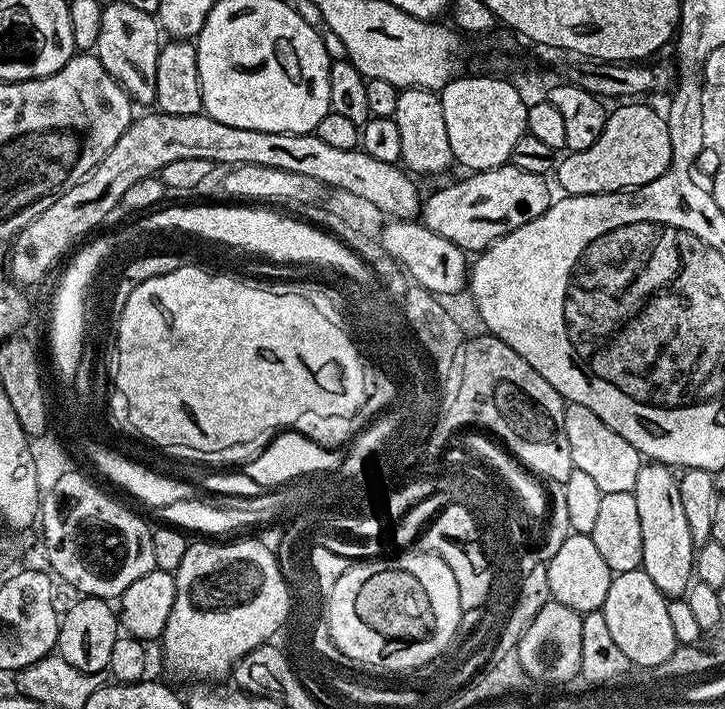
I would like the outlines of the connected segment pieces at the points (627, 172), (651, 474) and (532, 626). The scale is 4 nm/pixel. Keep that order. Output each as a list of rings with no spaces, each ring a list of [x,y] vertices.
[[[624,102],[613,107],[608,113],[608,121],[598,134],[598,142],[594,146],[586,146],[586,150],[568,152],[557,163],[554,177],[560,183],[564,196],[597,196],[600,192],[623,192],[641,188],[646,182],[654,182],[671,164],[670,135],[667,134],[667,122],[663,115],[652,108],[647,108],[644,102]]]
[[[655,462],[643,463],[638,472],[638,481],[633,492],[638,505],[638,518],[641,519],[643,538],[642,570],[650,575],[651,581],[661,593],[669,598],[683,597],[691,587],[695,571],[696,545],[683,509],[679,479],[671,467]]]
[[[551,602],[538,610],[516,646],[516,657],[532,682],[564,686],[580,672],[583,621],[581,613],[565,604]]]

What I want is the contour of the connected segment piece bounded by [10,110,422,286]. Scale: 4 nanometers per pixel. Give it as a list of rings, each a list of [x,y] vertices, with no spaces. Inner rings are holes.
[[[148,111],[152,112],[133,119],[122,138],[114,142],[106,158],[98,162],[89,176],[82,177],[78,186],[70,186],[58,202],[42,210],[34,222],[17,234],[10,249],[10,275],[15,283],[21,286],[38,283],[64,255],[63,260],[88,236],[87,232],[94,231],[115,208],[121,207],[130,186],[159,174],[163,168],[170,166],[170,162],[178,162],[182,158],[206,158],[206,162],[214,166],[253,164],[286,170],[290,174],[306,174],[306,178],[314,178],[329,189],[366,198],[377,213],[385,212],[385,217],[416,220],[421,215],[422,191],[412,181],[415,179],[400,164],[378,162],[378,158],[370,158],[370,154],[359,147],[338,150],[311,132],[267,132],[226,126],[203,111],[198,114]]]

